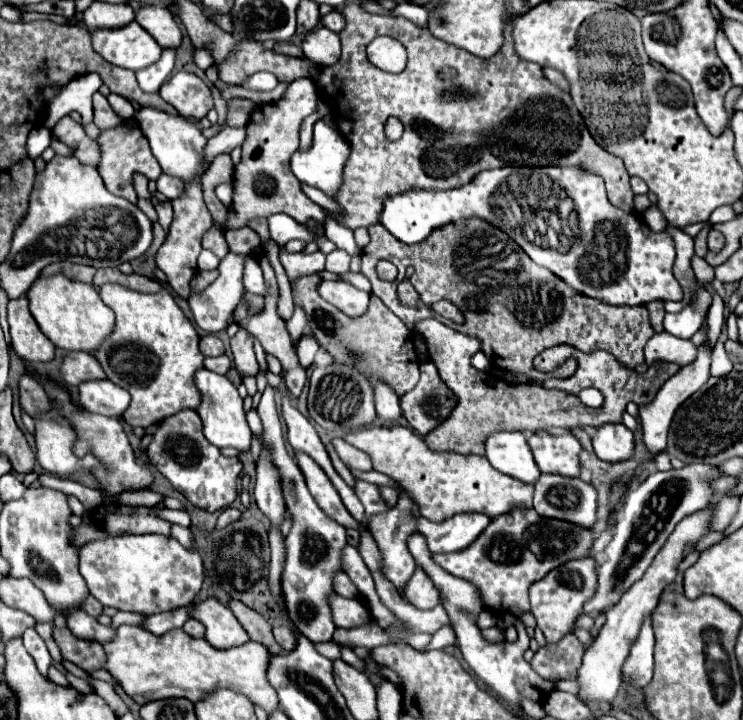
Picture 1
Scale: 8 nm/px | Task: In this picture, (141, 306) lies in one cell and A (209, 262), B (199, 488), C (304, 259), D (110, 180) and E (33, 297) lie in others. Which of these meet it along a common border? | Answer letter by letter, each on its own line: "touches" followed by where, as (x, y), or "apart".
A: apart
B: touches (175, 412)
C: apart
D: apart
E: touches (114, 320)

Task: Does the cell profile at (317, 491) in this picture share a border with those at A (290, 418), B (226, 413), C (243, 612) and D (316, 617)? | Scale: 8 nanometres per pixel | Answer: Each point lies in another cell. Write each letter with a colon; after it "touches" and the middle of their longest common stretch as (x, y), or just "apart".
A: touches (319, 467)
B: apart
C: apart
D: touches (315, 499)

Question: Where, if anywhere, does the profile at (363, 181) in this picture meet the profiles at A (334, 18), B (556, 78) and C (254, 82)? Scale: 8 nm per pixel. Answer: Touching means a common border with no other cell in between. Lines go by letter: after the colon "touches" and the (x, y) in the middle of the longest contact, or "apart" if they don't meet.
A: touches (343, 19)
B: touches (551, 81)
C: touches (262, 70)

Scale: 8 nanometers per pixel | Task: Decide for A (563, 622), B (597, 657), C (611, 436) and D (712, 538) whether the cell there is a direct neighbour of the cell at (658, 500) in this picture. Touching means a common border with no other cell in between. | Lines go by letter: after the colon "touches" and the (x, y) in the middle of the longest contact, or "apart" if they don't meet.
A: touches (595, 589)
B: touches (655, 556)
C: apart
D: apart

